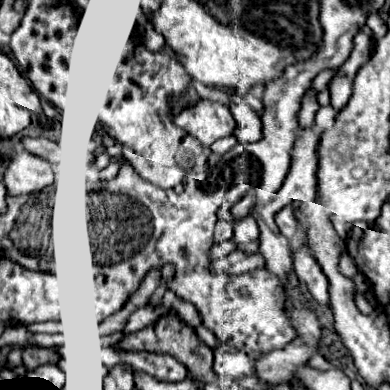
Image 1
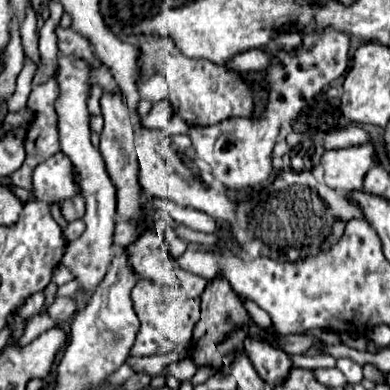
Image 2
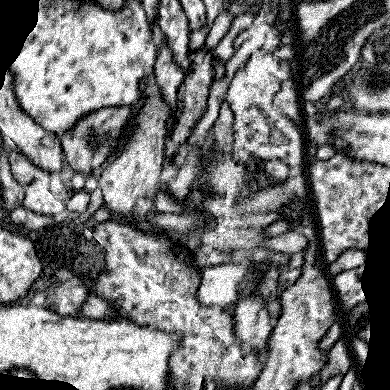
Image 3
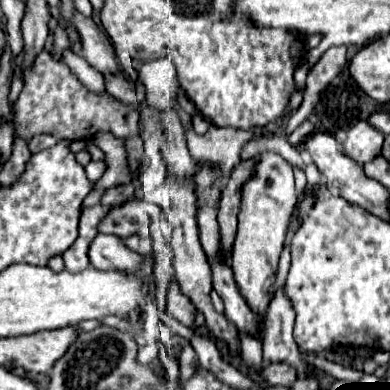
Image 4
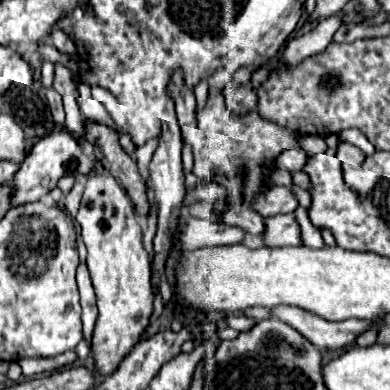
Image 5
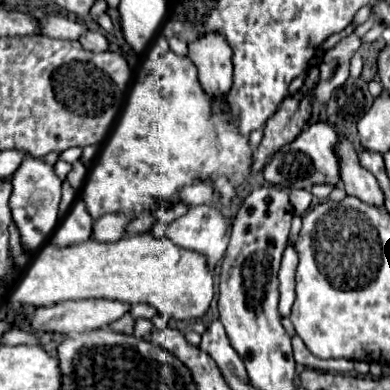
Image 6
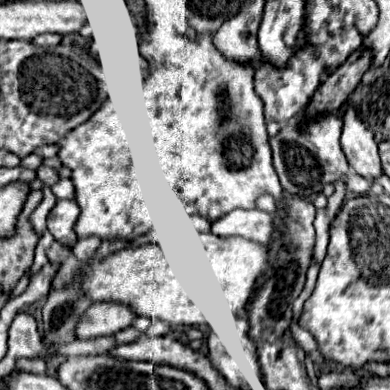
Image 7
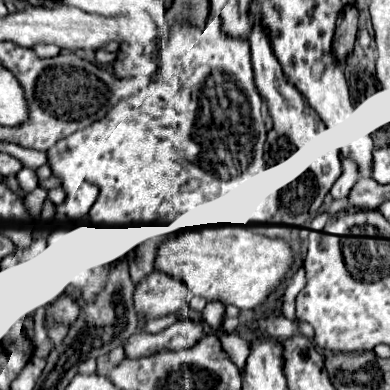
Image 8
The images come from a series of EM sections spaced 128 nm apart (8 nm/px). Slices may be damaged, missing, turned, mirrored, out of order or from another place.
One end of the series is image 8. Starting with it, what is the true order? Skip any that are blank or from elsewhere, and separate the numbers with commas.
8, 7, 6, 5, 4, 3, 2, 1

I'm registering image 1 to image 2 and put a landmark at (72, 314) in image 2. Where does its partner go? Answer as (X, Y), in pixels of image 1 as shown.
(334, 304)

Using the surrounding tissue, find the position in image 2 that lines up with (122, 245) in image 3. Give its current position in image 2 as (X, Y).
(249, 112)

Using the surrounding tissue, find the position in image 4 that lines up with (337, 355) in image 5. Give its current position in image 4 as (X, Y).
(44, 370)

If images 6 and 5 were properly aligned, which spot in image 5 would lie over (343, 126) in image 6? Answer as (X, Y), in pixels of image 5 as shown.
(29, 128)

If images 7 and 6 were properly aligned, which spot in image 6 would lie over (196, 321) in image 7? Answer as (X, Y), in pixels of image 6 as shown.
(201, 310)

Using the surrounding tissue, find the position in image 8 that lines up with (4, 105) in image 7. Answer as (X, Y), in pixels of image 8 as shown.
(12, 112)

